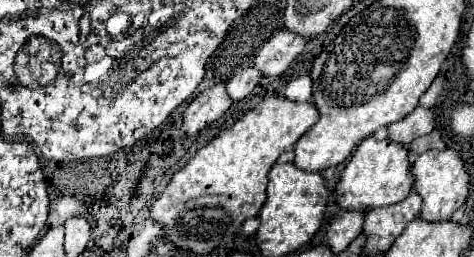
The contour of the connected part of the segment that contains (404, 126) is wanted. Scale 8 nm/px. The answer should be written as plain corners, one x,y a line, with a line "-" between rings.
415,107
415,111
409,113
405,119
389,125
387,139
407,147
415,137
423,137
423,135
429,135
433,131
433,127
435,127
433,119
435,119
435,115
431,109

